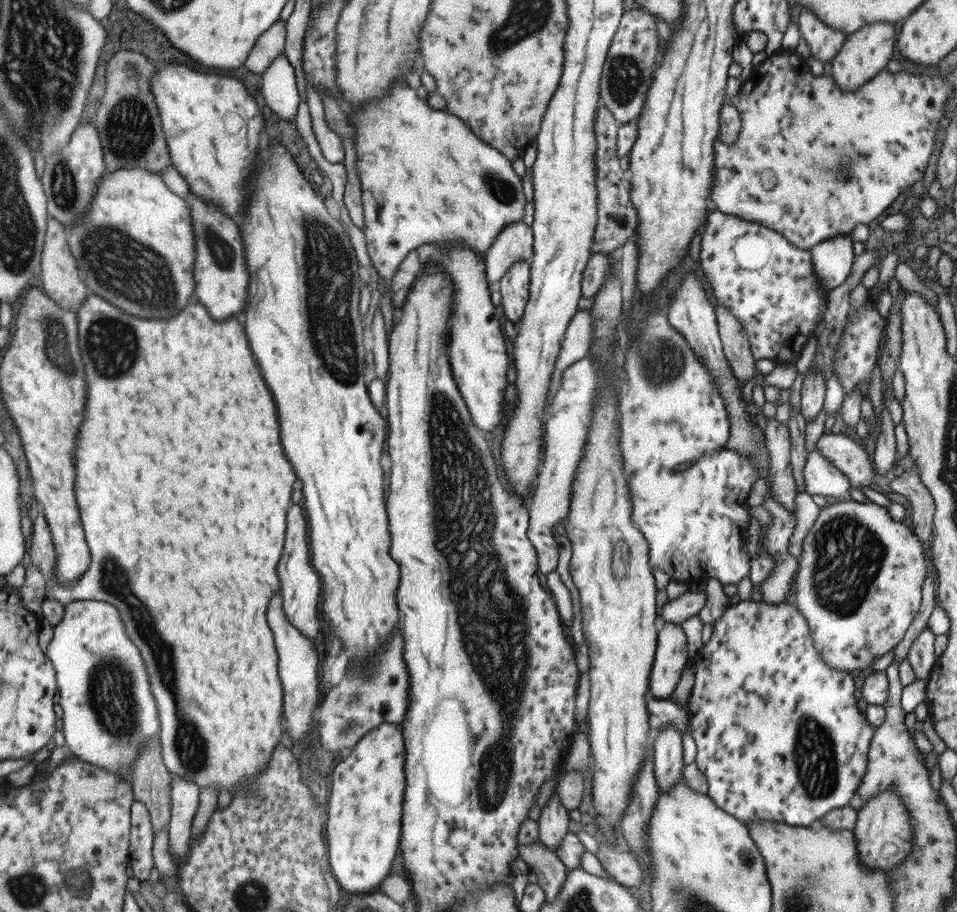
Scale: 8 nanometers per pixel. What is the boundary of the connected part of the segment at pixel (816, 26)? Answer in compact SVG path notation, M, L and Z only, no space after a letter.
M802 8L797 16L798 34L805 40L811 58L830 62L839 52L845 34L823 24L808 8Z

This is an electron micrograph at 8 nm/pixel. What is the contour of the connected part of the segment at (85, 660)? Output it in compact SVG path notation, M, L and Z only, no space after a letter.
M97 600L71 601L64 605L63 616L52 626L51 642L45 657L51 662L59 690L59 706L63 710L61 732L65 749L71 756L102 767L103 769L131 776L132 762L144 742L158 738L159 721L155 701L149 692L147 674L137 648L123 634L124 626L114 606Z

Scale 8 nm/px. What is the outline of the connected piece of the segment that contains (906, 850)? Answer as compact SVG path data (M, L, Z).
M886 788L876 794L856 811L856 821L852 828L858 859L868 868L888 870L900 863L910 853L912 826L908 822L906 808L900 803L898 794Z

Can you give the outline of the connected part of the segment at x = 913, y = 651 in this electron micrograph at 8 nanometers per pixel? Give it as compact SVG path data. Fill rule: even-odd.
M926 626L909 647L906 662L911 665L916 680L926 681L934 668L936 662L933 654L934 638L935 636Z

